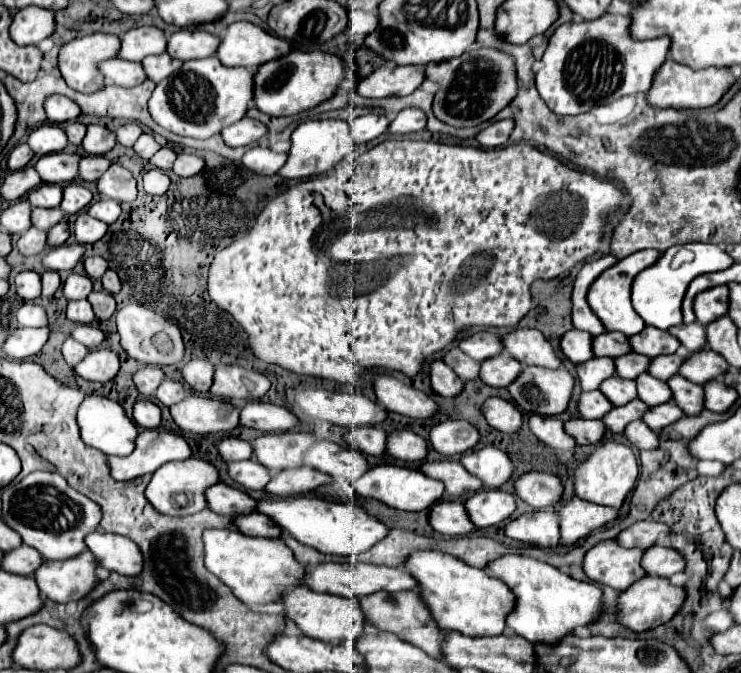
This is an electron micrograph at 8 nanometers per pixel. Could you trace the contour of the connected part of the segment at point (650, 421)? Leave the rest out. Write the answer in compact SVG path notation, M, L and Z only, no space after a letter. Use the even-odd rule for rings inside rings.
M666 402L666 404L658 404L658 406L648 408L642 416L642 422L646 422L656 432L658 428L664 428L666 424L672 424L674 420L678 420L678 416L684 416L682 410L676 404Z

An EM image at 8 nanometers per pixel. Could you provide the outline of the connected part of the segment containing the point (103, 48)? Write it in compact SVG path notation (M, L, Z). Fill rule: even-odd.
M90 34L76 38L60 48L58 68L66 84L78 92L90 94L104 86L96 64L118 54L120 38L112 34Z

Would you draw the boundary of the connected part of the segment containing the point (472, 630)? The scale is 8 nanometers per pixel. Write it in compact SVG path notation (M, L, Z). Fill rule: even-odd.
M416 550L404 560L404 568L418 582L420 600L428 606L442 630L458 630L466 636L498 636L502 634L506 614L512 610L514 594L498 578L490 578L482 568L472 568L462 560L438 552Z

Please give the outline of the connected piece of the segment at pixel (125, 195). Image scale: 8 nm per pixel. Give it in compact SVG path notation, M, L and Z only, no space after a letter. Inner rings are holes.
M112 164L98 178L96 184L98 184L98 192L102 196L108 196L108 198L112 198L116 202L132 202L132 200L136 200L136 180L120 164Z

